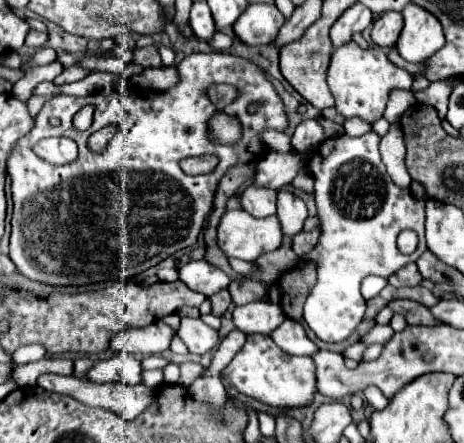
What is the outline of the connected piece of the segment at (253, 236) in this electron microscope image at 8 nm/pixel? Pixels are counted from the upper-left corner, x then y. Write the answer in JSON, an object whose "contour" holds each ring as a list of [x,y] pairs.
{"contour":[[[230,210],[220,219],[218,246],[230,258],[254,262],[260,254],[282,244],[282,226],[276,216],[254,218],[244,210]]]}

